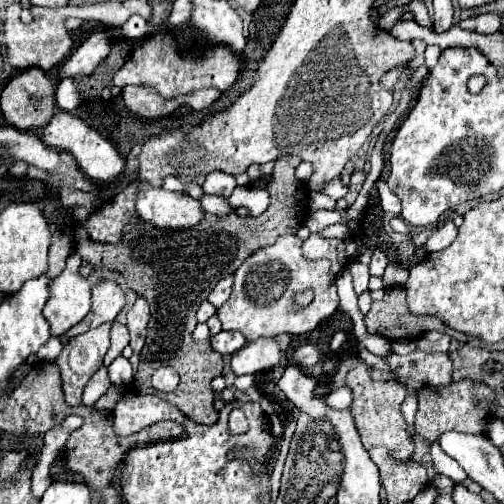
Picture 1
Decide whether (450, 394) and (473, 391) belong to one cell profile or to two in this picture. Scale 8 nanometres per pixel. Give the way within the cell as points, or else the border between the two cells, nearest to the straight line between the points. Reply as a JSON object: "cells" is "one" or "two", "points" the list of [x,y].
{"cells":"one","points":[[455,387]]}

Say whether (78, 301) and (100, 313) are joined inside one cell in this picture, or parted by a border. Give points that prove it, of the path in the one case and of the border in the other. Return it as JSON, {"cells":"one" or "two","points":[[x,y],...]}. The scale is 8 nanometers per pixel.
{"cells":"two","points":[[64,336],[90,312],[92,287]]}

